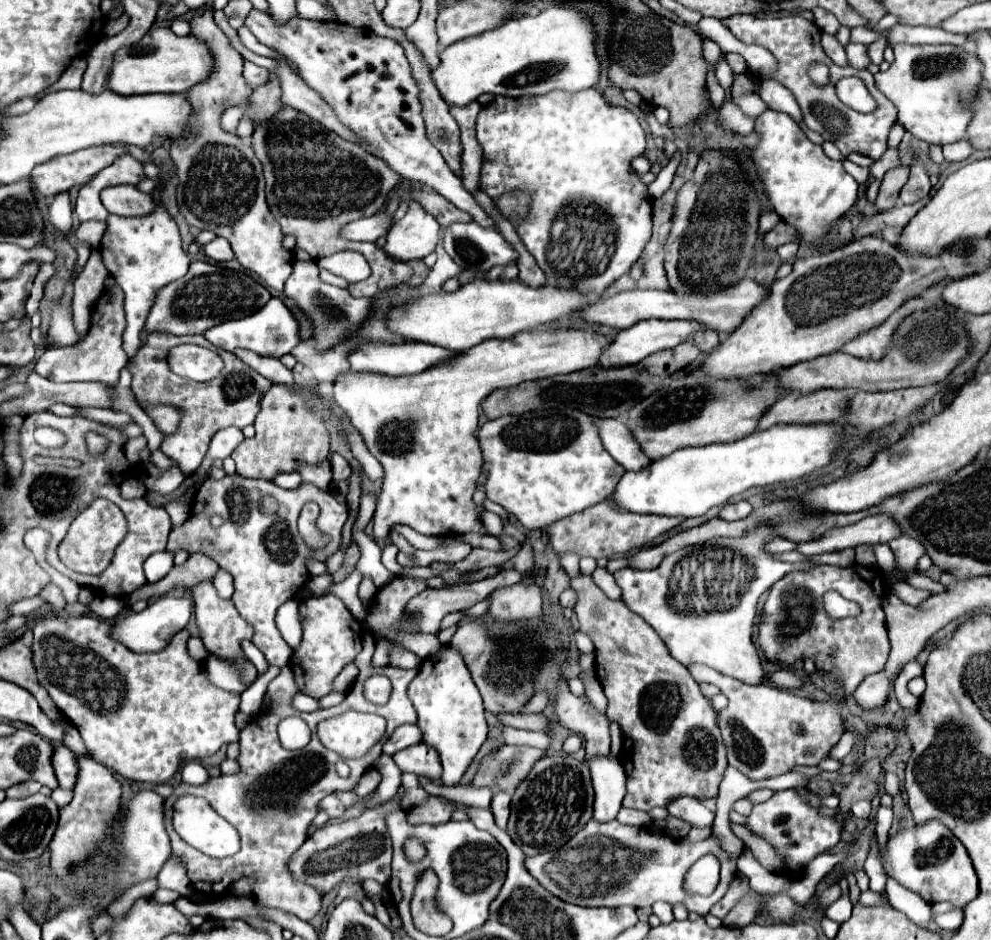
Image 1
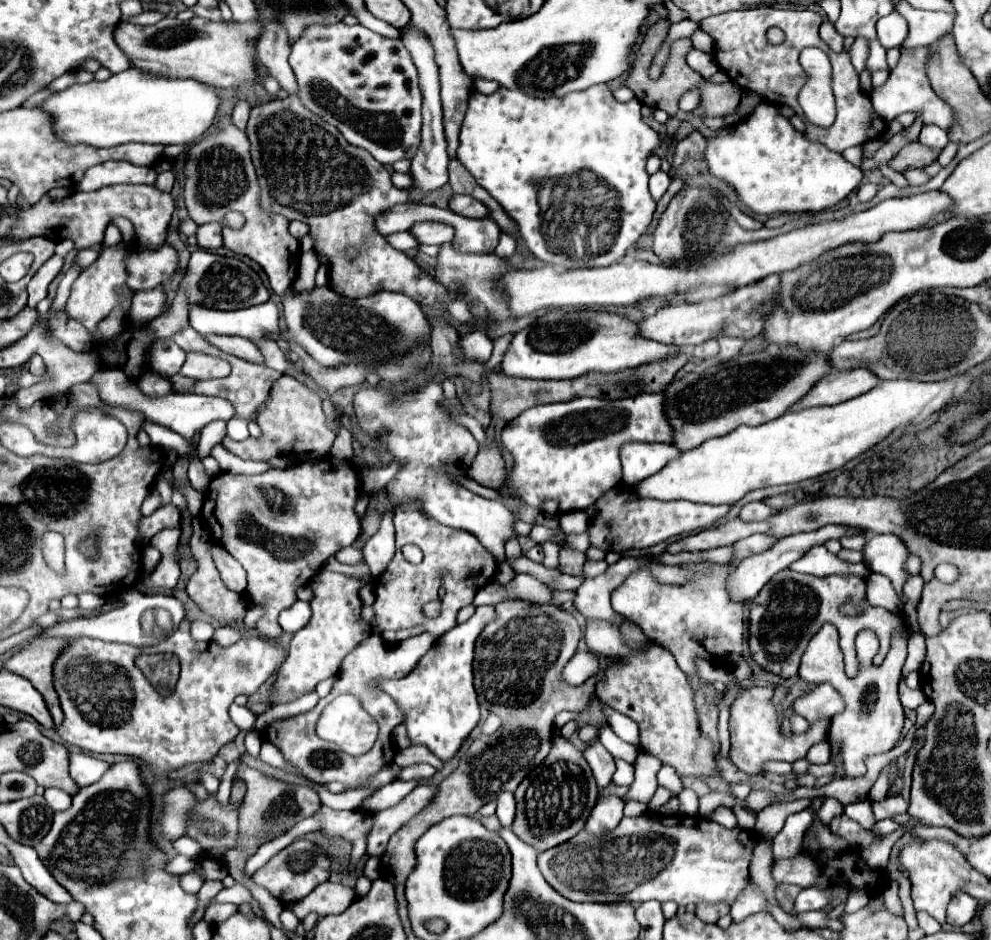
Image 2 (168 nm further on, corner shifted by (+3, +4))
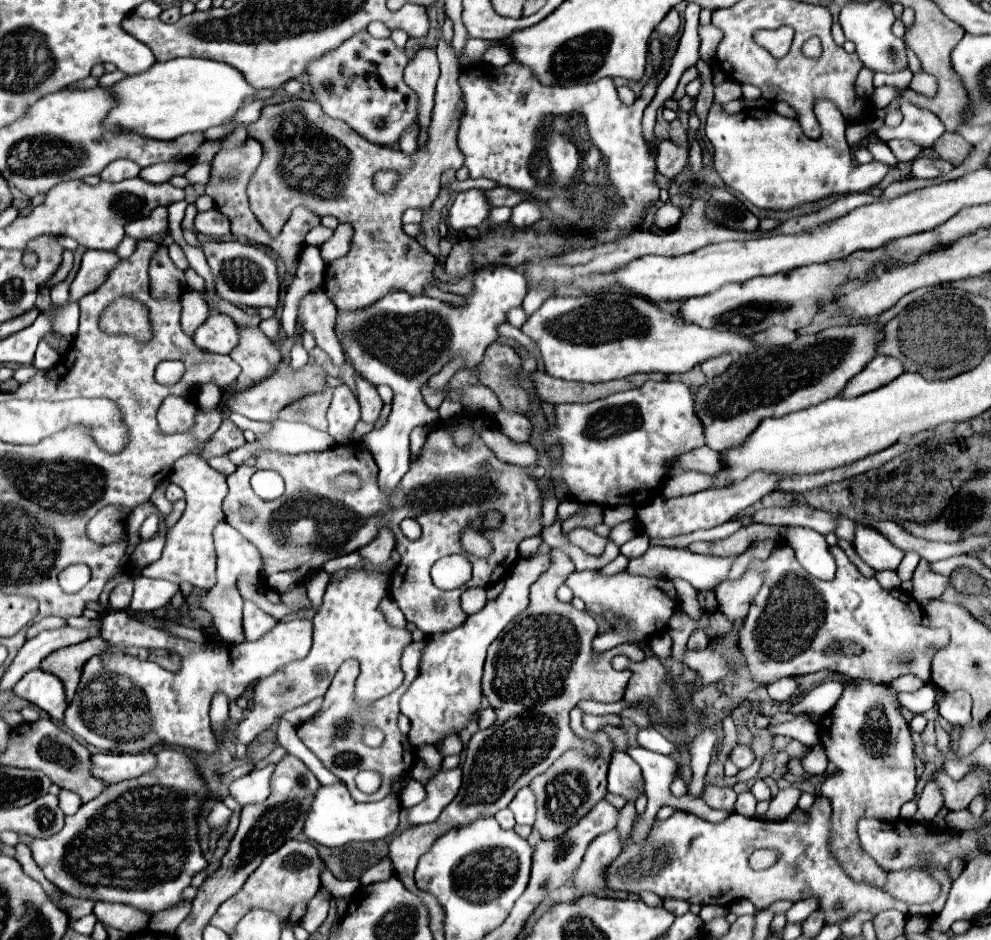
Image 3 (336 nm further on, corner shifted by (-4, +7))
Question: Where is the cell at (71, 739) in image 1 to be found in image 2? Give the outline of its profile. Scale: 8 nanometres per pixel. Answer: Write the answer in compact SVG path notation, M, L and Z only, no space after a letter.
M36 637L30 643L26 643L26 647L22 647L22 651L12 655L4 663L4 669L24 675L44 695L44 701L48 703L48 711L52 713L52 719L56 725L62 723L64 715L60 709L58 693L52 683L52 667L54 667L54 661L60 657L60 653L66 647L68 647L68 643L64 639Z

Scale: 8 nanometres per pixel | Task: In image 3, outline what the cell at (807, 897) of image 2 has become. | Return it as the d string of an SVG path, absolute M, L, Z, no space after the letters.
M811 896L809 900L799 900L787 910L787 922L803 922L817 908L819 908L819 898L815 896Z

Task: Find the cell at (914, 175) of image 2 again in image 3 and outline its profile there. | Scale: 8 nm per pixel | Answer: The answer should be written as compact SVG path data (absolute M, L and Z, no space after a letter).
M871 142L867 148L869 148L869 152L873 154L875 160L879 160L883 164L889 164L889 166L897 166L899 164L899 160L893 156L893 152L889 150L889 146L885 142Z

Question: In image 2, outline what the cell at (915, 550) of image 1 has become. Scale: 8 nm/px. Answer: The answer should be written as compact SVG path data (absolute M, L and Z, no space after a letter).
M870 535L866 539L866 545L862 549L864 553L864 563L868 565L870 571L886 575L899 595L903 604L907 602L902 592L902 585L908 579L904 571L904 563L908 557L908 549L904 549L904 543L896 539L896 535Z

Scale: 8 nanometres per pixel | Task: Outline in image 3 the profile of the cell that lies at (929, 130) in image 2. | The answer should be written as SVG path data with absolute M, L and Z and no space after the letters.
M897 90L895 100L901 100L901 112L905 114L905 118L895 128L883 126L881 134L877 134L879 140L887 142L893 138L911 138L919 142L923 148L927 148L933 144L933 140L937 140L945 132L945 126L937 116L933 116L927 110L919 110L917 106L903 100L903 90Z

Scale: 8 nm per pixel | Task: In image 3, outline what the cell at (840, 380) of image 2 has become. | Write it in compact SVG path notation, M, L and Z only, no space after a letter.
M875 356L859 374L855 374L847 386L843 388L843 392L839 396L843 398L855 398L861 394L867 394L871 390L877 390L879 386L889 384L891 380L895 380L897 376L901 376L903 364L895 358L889 356Z

